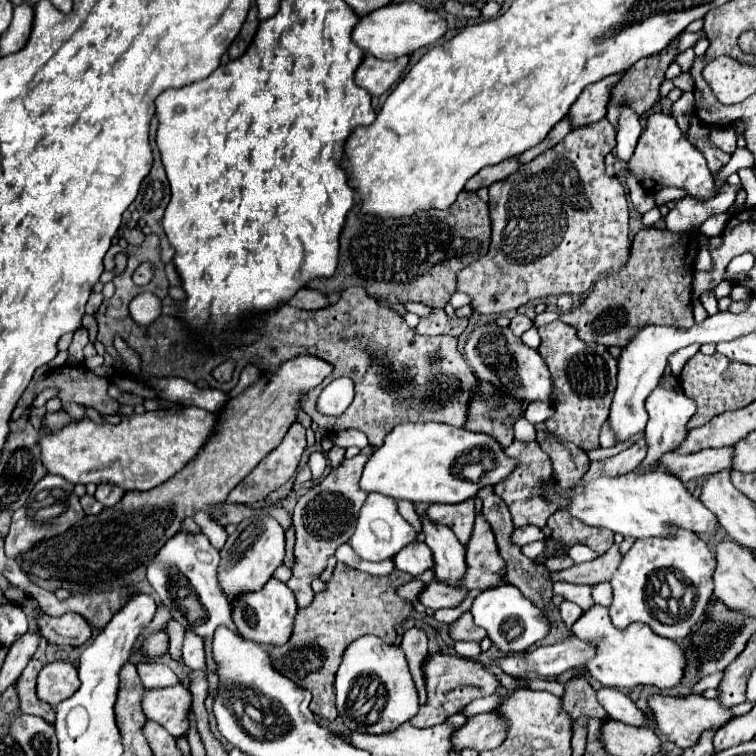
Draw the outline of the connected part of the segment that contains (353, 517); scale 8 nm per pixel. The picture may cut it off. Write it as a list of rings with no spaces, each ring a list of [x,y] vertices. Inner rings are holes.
[[[357,454],[355,458],[345,458],[341,466],[333,468],[321,484],[309,488],[307,494],[303,494],[295,506],[293,512],[293,528],[295,528],[295,558],[297,564],[293,568],[293,576],[287,582],[287,586],[293,590],[297,608],[309,606],[313,598],[311,580],[319,576],[319,572],[325,568],[325,562],[331,554],[335,554],[337,546],[349,542],[349,538],[355,532],[355,524],[359,518],[359,510],[365,502],[365,492],[359,488],[361,470],[367,462],[365,454]]]

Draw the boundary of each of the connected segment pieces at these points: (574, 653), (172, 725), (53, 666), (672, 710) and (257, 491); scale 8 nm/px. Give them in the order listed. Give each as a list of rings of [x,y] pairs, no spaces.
[[[569,638],[567,642],[553,646],[539,646],[525,652],[503,654],[501,658],[493,658],[493,662],[513,678],[555,678],[575,666],[583,666],[587,658],[591,658],[591,654],[595,654],[593,644]]]
[[[181,684],[167,688],[153,688],[143,692],[143,712],[149,720],[159,722],[171,736],[187,734],[187,712],[191,706],[191,692]]]
[[[53,660],[45,664],[37,676],[37,698],[57,706],[65,698],[73,696],[79,688],[77,668],[67,660]]]
[[[653,694],[647,696],[647,706],[649,706],[649,716],[653,716],[657,730],[675,746],[679,748],[687,748],[691,744],[697,742],[699,734],[707,728],[719,728],[723,726],[723,722],[731,720],[731,712],[729,708],[719,706],[717,700],[705,700],[701,696],[661,696],[661,694]]]
[[[295,422],[295,424],[289,428],[289,432],[285,434],[283,442],[281,442],[275,450],[271,450],[271,452],[255,466],[255,470],[253,470],[251,474],[247,474],[247,476],[231,490],[231,494],[227,496],[227,502],[233,502],[233,504],[249,504],[249,502],[263,500],[269,492],[277,490],[281,484],[285,484],[285,482],[293,476],[293,472],[295,472],[295,468],[297,468],[297,464],[299,464],[299,458],[301,458],[301,454],[303,454],[303,450],[305,450],[305,446],[307,446],[307,442],[305,442],[305,428],[303,428],[299,422]]]

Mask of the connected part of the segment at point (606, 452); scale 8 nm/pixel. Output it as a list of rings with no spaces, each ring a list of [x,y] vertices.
[[[643,431],[640,432],[639,434],[635,434],[635,436],[632,436],[627,442],[624,442],[623,444],[616,444],[615,446],[610,448],[598,448],[595,450],[591,450],[587,452],[587,455],[590,461],[603,460],[625,450],[625,448],[628,448],[629,446],[631,446],[631,444],[634,444],[637,440],[639,440],[639,438],[642,438],[644,436],[645,432]]]

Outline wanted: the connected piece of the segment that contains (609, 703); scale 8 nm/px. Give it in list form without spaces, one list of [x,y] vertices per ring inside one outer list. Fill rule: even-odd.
[[[599,688],[597,700],[609,714],[609,718],[631,724],[631,726],[643,726],[647,724],[643,710],[639,710],[629,696],[625,696],[617,688]]]

